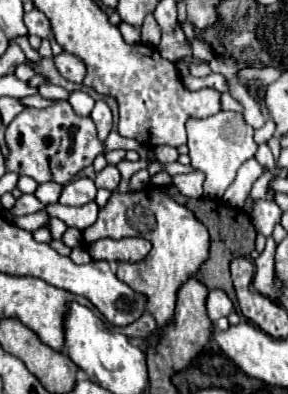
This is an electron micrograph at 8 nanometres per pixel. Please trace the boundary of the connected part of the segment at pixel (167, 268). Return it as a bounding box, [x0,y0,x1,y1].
[83,187,209,325]

